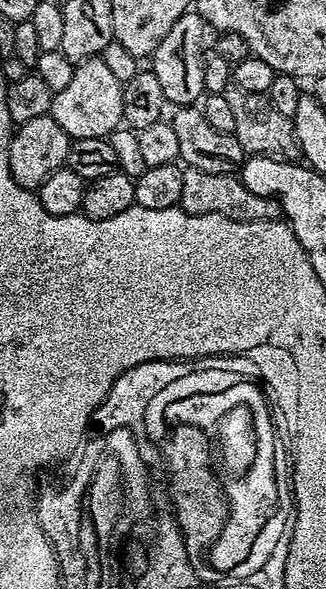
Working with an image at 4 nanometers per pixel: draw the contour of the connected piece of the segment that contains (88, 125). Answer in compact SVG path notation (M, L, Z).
M103 57L88 59L85 63L74 66L74 77L66 89L55 92L52 97L51 117L67 133L69 140L85 139L86 137L105 138L111 131L123 124L122 93L124 84L110 73Z

